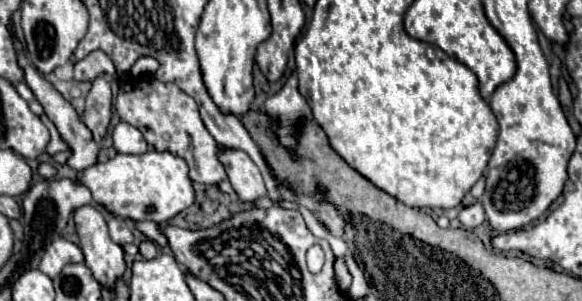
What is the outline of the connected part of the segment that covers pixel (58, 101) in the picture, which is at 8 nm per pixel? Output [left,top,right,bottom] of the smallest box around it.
[17,42,99,172]

